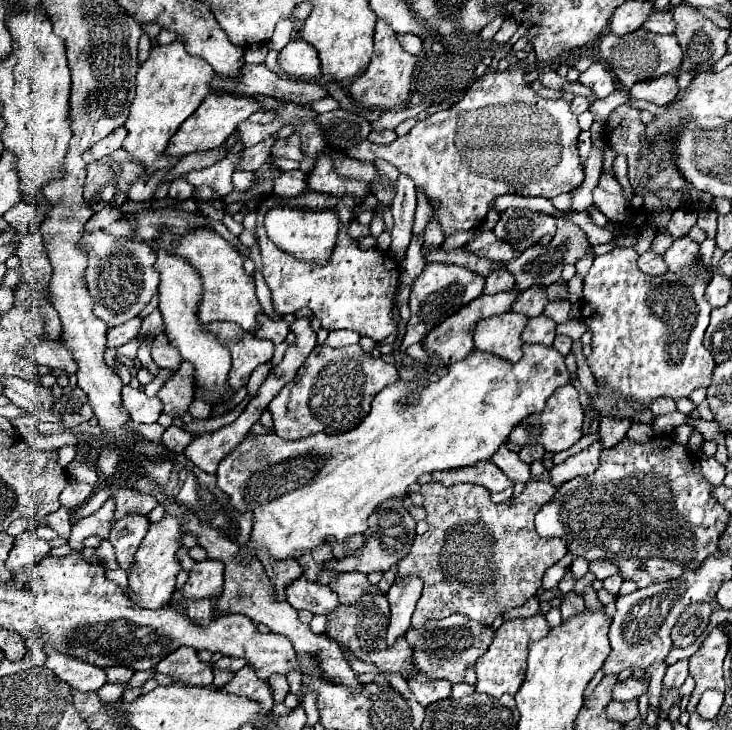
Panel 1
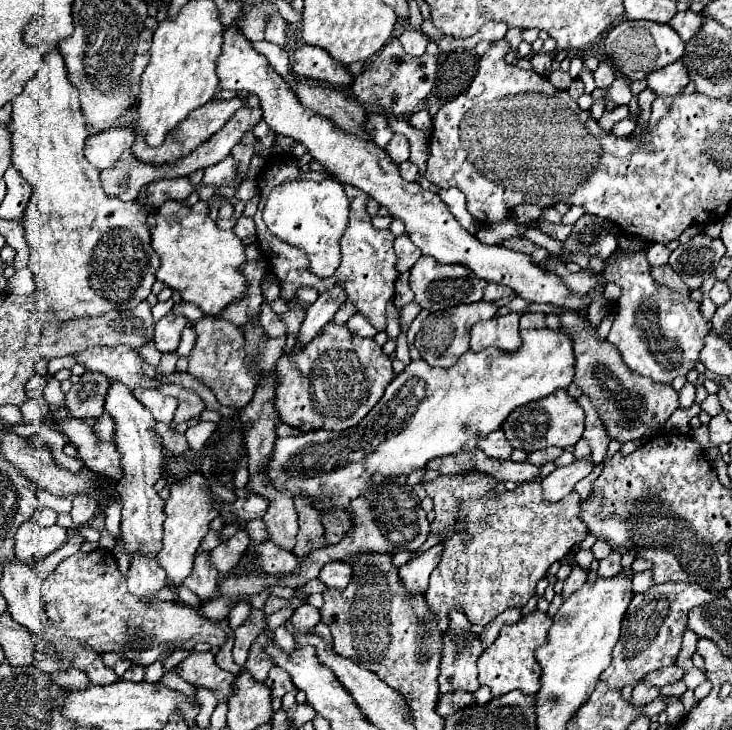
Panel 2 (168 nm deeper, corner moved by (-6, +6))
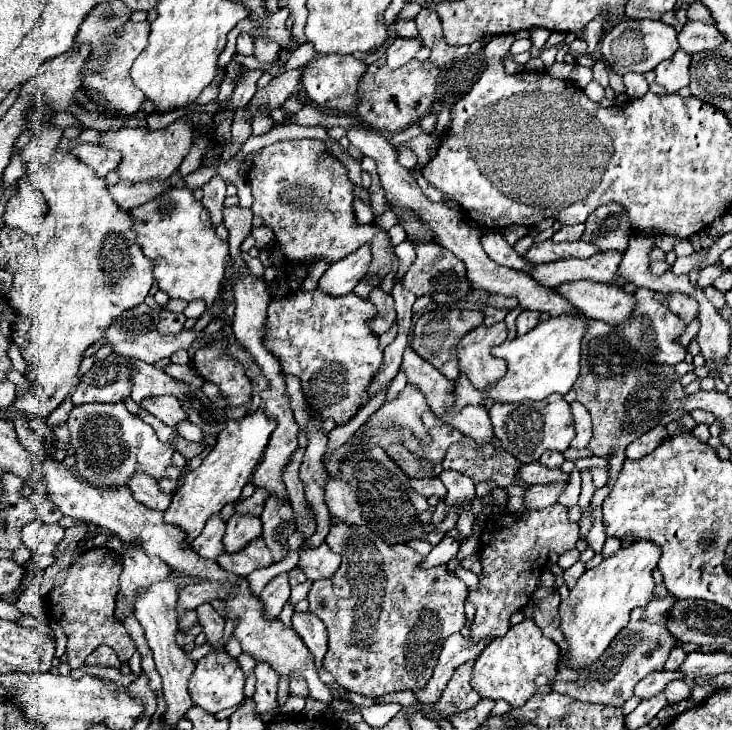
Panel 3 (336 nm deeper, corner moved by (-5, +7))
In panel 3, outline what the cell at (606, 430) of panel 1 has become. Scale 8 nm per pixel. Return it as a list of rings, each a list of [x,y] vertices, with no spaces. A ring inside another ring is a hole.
[[[572,402],[572,416],[574,416],[574,428],[576,428],[576,436],[572,440],[572,448],[586,448],[590,438],[592,438],[592,420],[588,410],[580,404],[580,402]]]

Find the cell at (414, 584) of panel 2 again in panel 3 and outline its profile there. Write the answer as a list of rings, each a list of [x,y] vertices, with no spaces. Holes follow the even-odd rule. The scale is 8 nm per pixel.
[[[446,536],[442,538],[440,544],[436,544],[432,548],[432,552],[426,556],[426,560],[422,562],[422,568],[432,568],[432,566],[440,566],[440,564],[448,564],[448,560],[456,558],[458,554],[458,548],[460,548],[460,542]]]

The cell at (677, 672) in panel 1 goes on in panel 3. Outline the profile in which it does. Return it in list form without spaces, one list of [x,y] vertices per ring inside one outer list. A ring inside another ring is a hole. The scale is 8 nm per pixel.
[[[684,680],[670,682],[670,684],[666,686],[666,690],[664,690],[664,694],[666,694],[666,698],[668,698],[670,704],[678,704],[678,702],[690,698],[690,692],[692,692],[692,688],[690,688]]]

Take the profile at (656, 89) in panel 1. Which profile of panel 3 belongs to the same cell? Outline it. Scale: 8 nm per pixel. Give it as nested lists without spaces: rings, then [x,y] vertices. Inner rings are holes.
[[[676,50],[676,54],[670,60],[664,60],[654,72],[656,72],[656,82],[664,86],[670,94],[678,92],[680,88],[688,86],[688,68],[690,68],[692,56],[684,50]]]

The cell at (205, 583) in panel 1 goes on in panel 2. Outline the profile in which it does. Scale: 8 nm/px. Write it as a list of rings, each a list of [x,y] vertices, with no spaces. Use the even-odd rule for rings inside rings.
[[[237,531],[231,539],[227,539],[227,541],[221,543],[221,545],[217,545],[217,547],[209,553],[209,561],[211,561],[211,565],[213,565],[219,573],[227,575],[227,573],[231,573],[231,569],[239,563],[239,559],[241,559],[243,551],[247,549],[247,545],[249,545],[247,533]]]

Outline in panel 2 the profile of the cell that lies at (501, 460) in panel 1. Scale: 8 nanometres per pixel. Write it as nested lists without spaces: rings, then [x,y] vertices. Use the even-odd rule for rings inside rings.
[[[499,429],[495,433],[489,433],[487,437],[483,437],[479,443],[479,449],[485,451],[489,457],[493,459],[511,459],[511,453],[513,453],[513,447],[509,445],[505,433]]]

